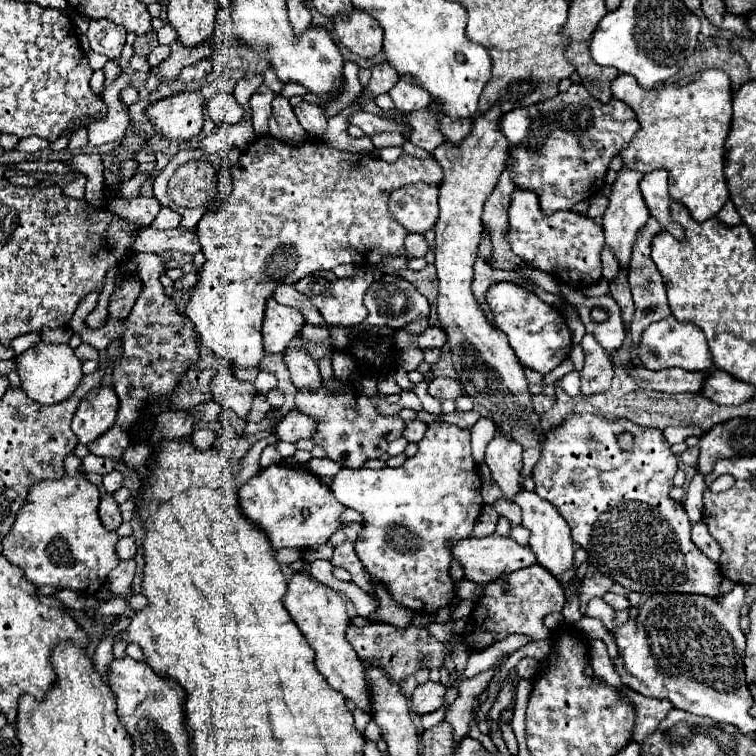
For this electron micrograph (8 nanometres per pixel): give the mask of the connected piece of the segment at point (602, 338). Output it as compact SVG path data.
M561 284L563 294L577 306L579 318L585 326L585 332L591 334L605 350L619 350L625 340L625 328L621 320L621 310L611 296L587 298L579 290L569 290Z

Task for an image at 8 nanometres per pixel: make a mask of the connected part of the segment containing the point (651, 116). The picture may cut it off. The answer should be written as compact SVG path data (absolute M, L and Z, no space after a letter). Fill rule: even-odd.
M705 70L697 80L685 86L641 90L633 76L619 74L611 82L611 96L633 108L639 120L639 130L633 136L631 146L619 154L623 164L645 174L667 170L671 200L687 206L697 222L713 218L729 200L723 176L723 144L733 114L729 76L721 70Z

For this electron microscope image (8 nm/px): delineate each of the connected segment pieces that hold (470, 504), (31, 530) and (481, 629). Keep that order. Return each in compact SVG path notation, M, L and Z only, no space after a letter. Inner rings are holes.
M429 422L417 454L407 458L403 466L383 470L341 468L333 476L331 490L343 506L363 514L363 530L355 544L355 552L365 570L371 576L377 576L401 606L415 612L423 610L425 614L433 614L453 602L457 590L449 576L449 566L453 560L449 544L467 538L473 532L475 520L483 508L481 476L471 456L469 430L447 422Z
M65 476L33 486L11 532L1 540L3 556L21 568L35 586L69 588L95 596L105 586L109 572L119 564L115 550L119 536L117 532L105 530L97 506L99 490L87 478Z
M529 566L521 568L507 576L503 582L491 582L485 584L483 600L473 608L469 614L469 624L463 634L465 644L471 650L481 650L509 634L527 634L531 638L549 638L549 630L543 624L543 618L551 612L561 612L565 604L563 586L561 582L543 566ZM503 586L509 588L507 594L503 594Z

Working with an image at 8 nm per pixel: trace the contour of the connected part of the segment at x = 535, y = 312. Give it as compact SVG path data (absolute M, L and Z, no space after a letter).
M495 282L485 292L485 300L493 312L495 324L505 330L519 362L541 374L549 374L571 352L571 330L559 306L543 302L533 290L515 282Z

